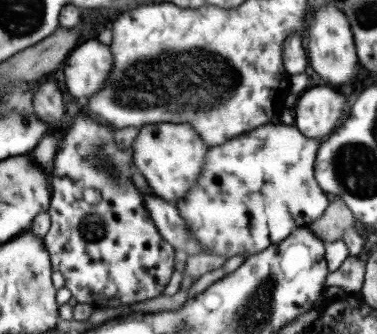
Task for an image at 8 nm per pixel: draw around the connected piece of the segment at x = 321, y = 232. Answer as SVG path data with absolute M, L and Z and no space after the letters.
M329 196L324 213L305 227L321 241L334 242L341 240L347 229L354 229L355 221L352 212L339 197Z

